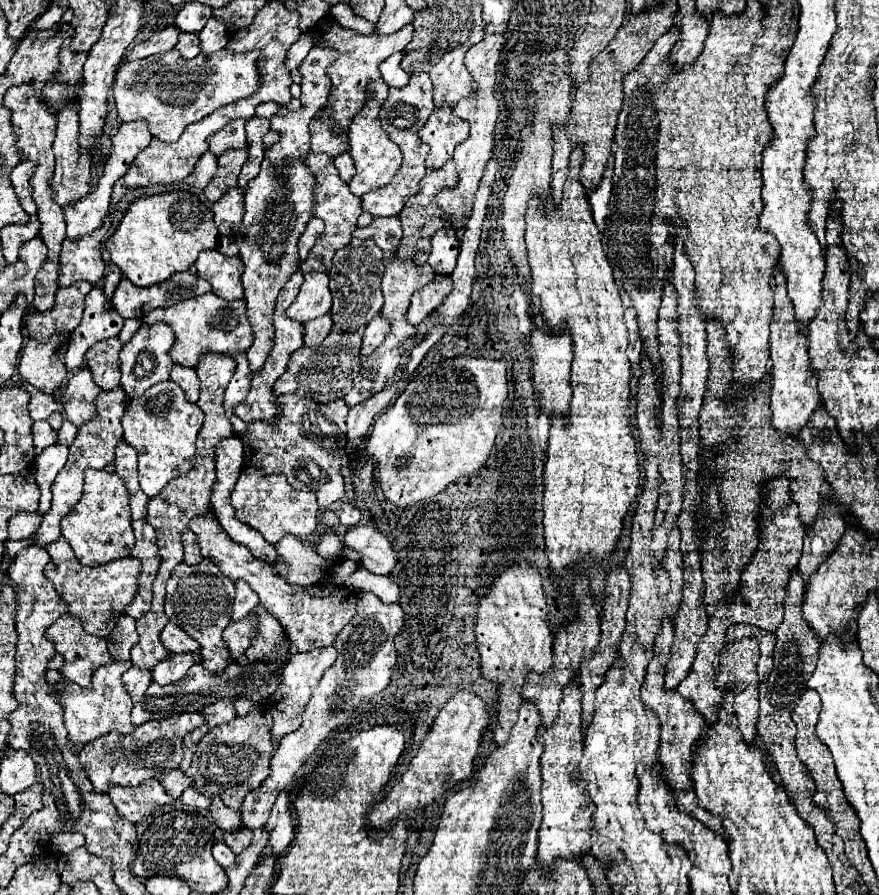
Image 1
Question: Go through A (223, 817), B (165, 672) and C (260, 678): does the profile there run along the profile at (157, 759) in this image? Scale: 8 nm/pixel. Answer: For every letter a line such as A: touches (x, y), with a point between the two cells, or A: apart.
A: apart
B: apart
C: touches (168, 717)

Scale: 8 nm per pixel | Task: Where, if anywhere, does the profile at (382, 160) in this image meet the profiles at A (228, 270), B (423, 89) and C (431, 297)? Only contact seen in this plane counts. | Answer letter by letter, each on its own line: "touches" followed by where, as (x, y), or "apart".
A: apart
B: touches (392, 141)
C: apart

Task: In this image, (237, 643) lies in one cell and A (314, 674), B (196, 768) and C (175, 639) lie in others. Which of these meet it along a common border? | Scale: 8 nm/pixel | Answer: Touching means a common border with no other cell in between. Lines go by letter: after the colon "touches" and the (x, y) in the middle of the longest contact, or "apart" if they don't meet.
A: apart
B: apart
C: apart

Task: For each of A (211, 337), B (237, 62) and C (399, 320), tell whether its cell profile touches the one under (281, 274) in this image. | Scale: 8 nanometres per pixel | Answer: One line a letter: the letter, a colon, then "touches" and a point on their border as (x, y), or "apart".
A: touches (248, 323)
B: apart
C: apart

